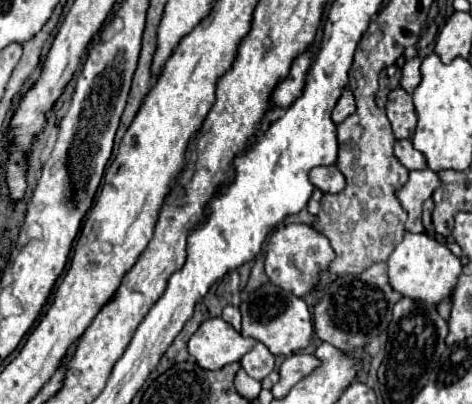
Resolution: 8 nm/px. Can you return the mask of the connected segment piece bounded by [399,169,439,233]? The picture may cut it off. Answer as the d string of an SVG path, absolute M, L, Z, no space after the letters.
M419 169L409 173L409 181L399 191L399 199L403 209L407 211L409 219L405 223L405 229L411 233L423 233L421 225L421 207L425 199L431 197L431 193L439 187L439 177L431 169Z

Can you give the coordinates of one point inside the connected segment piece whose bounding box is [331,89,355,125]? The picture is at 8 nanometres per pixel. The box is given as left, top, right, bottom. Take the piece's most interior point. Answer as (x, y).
(345, 106)

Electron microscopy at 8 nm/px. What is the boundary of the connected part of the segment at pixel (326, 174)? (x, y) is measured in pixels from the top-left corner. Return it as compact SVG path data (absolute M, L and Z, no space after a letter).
M335 165L311 169L309 179L323 193L341 193L343 185L345 185L345 177L339 173L339 169L335 169Z

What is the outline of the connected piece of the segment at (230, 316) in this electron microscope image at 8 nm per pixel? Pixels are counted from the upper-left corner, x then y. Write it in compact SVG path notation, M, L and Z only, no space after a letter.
M227 305L225 309L223 309L223 315L221 315L227 323L231 323L233 325L233 329L237 329L237 331L241 331L241 313L239 313L239 309L237 307L233 307L233 305Z

